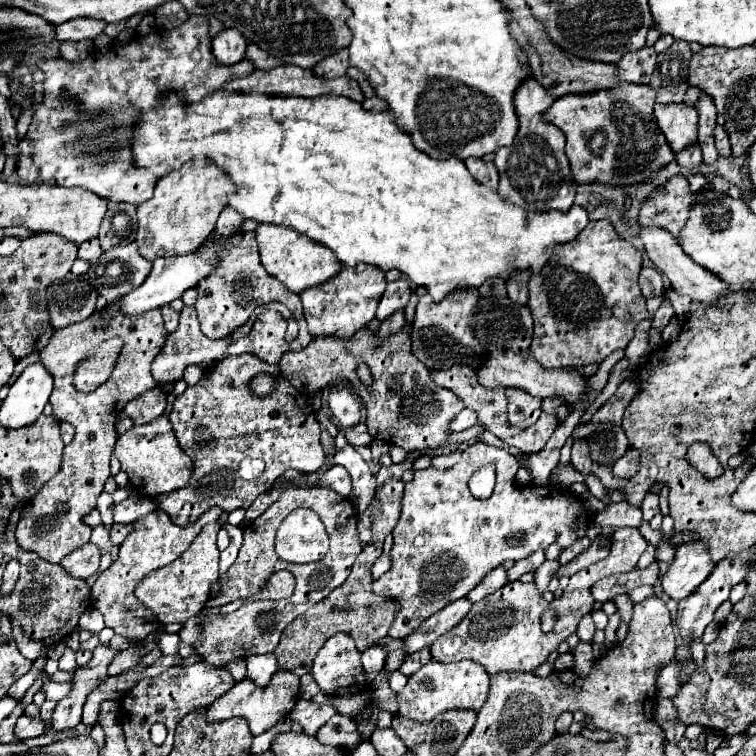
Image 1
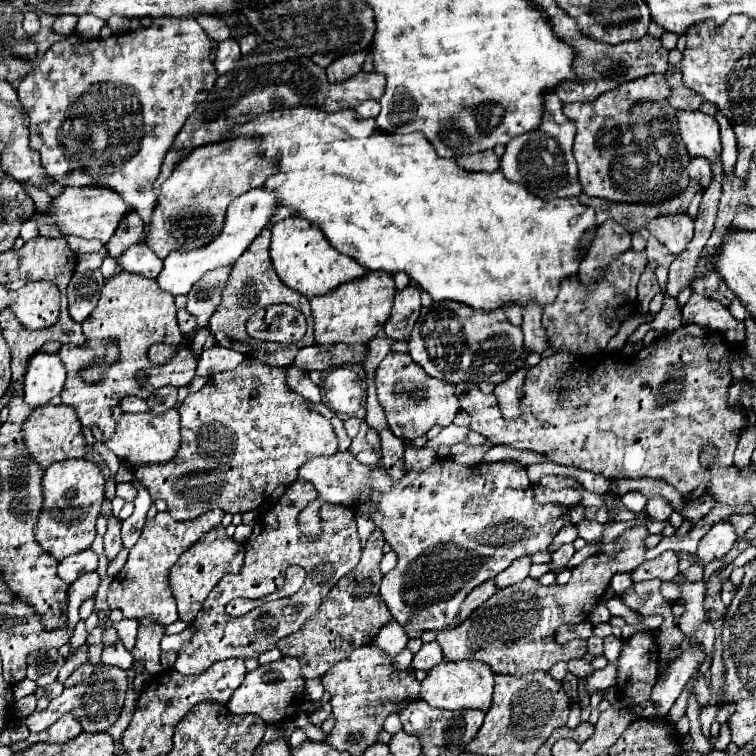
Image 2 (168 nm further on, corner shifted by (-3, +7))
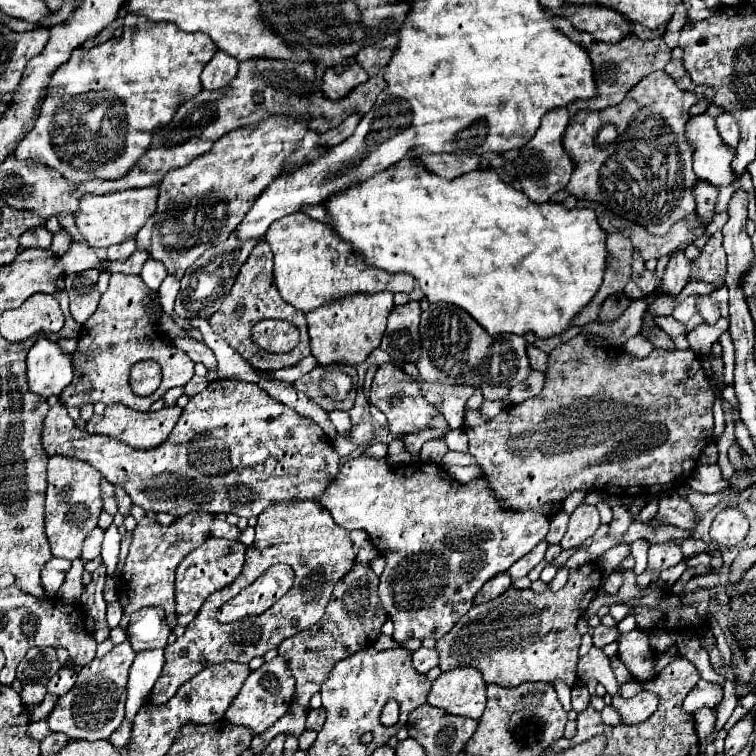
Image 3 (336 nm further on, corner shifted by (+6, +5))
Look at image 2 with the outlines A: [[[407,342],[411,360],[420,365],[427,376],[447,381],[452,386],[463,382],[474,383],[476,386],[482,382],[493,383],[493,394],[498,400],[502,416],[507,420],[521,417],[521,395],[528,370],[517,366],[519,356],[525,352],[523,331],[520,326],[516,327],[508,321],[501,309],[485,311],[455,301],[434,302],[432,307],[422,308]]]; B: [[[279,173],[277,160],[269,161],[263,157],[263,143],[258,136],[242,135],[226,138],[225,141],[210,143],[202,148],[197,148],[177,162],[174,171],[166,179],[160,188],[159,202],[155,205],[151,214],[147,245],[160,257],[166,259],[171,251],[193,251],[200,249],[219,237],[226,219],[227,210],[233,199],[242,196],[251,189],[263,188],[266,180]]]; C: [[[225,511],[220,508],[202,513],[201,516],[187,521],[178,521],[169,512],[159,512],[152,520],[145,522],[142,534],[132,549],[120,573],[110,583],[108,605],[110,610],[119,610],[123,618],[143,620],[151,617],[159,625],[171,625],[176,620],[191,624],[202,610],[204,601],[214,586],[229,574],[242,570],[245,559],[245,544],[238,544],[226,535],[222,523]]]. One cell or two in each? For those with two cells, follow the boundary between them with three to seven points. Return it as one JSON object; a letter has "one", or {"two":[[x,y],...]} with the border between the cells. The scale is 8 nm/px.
{"A":{"two":[[519,368],[504,381],[494,385]]},"B":"one","C":{"two":[[220,524],[208,530],[192,544],[171,567],[168,583],[172,590],[179,619]]}}

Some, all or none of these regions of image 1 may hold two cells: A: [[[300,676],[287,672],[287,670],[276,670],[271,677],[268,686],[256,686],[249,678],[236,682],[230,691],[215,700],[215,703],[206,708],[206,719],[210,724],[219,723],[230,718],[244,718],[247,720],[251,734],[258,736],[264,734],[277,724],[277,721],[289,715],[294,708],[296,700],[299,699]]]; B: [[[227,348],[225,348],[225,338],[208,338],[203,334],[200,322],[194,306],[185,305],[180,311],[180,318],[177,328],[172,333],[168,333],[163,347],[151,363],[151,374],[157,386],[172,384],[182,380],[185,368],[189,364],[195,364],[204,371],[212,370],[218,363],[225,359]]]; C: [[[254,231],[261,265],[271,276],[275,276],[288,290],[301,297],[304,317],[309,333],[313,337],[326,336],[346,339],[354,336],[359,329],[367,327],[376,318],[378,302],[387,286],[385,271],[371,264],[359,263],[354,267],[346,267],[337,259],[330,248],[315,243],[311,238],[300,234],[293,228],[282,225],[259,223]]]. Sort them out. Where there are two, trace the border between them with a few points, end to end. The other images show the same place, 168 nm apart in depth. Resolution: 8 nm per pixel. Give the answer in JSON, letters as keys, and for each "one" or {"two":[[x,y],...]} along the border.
{"A":"one","B":"one","C":{"two":[[341,264],[337,273],[321,283],[307,287],[299,294]]}}

